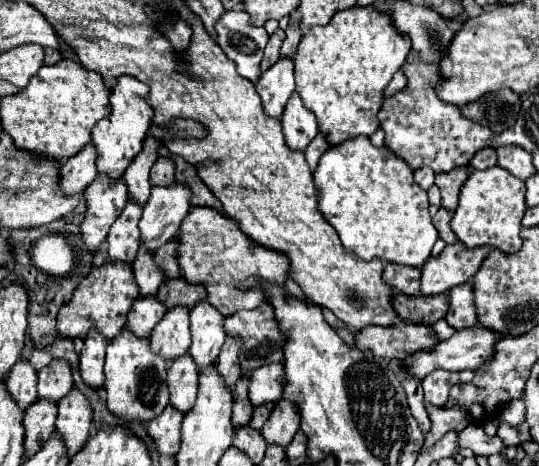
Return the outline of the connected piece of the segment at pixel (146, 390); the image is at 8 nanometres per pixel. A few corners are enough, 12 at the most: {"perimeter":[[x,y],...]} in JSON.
{"perimeter":[[127,326],[107,346],[105,394],[125,422],[169,404],[167,362]]}

